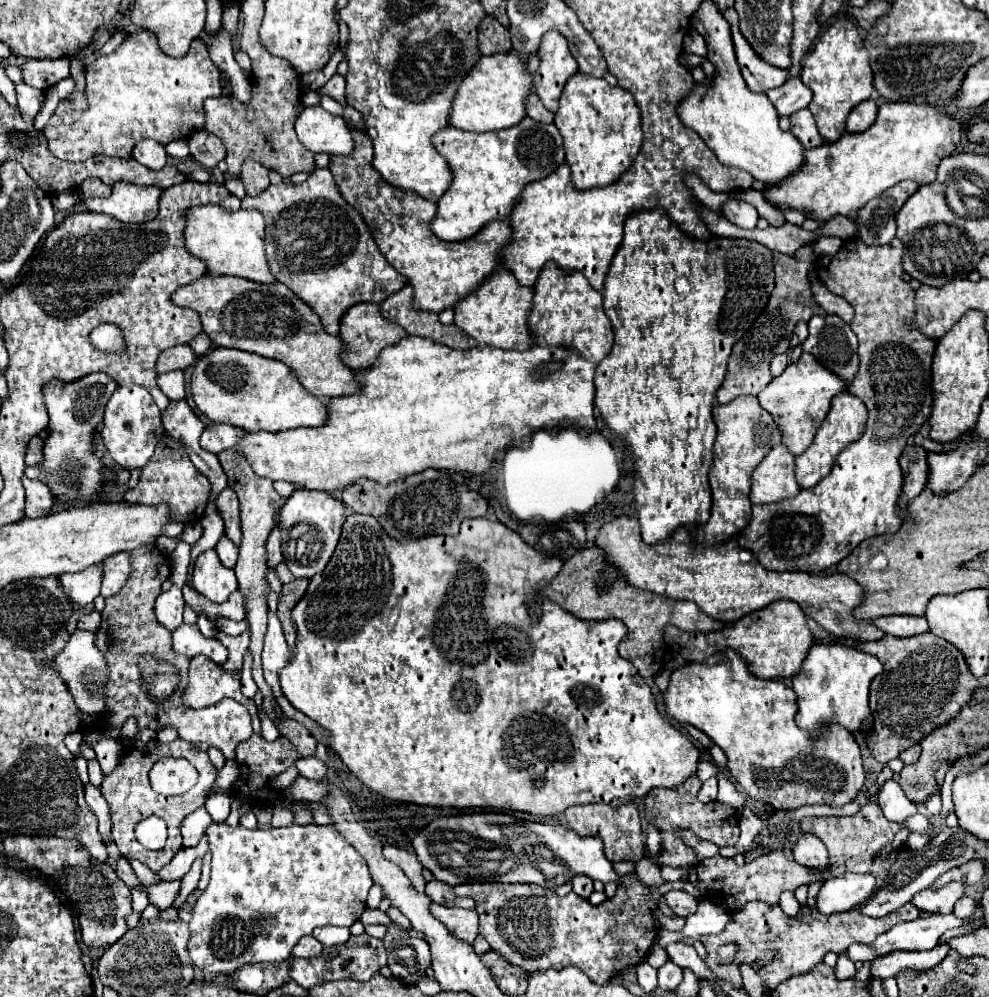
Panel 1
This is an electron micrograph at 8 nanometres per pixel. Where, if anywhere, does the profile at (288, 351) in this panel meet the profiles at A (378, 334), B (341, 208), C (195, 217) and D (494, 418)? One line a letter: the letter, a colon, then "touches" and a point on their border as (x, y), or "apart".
A: touches (343, 352)
B: touches (309, 305)
C: touches (241, 277)
D: touches (349, 394)

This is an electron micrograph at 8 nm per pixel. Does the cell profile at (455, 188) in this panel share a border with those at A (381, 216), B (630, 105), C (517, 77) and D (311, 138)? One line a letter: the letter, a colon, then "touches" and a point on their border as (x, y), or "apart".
A: touches (462, 239)
B: touches (562, 141)
C: touches (486, 131)
D: apart

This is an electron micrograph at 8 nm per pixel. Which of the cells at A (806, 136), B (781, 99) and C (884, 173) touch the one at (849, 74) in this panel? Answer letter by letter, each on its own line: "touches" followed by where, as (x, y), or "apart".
A: touches (816, 125)
B: touches (809, 89)
C: touches (836, 139)

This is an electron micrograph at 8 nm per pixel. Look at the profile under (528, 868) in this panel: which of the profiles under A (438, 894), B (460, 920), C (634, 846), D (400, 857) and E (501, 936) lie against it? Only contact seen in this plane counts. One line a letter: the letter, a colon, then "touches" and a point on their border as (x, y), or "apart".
A: touches (443, 881)
B: apart
C: touches (587, 836)
D: touches (417, 857)
E: touches (506, 882)

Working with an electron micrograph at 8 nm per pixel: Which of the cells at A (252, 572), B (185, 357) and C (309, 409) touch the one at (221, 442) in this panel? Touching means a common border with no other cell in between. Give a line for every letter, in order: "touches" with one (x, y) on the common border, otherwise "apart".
A: touches (225, 449)
B: apart
C: touches (232, 425)

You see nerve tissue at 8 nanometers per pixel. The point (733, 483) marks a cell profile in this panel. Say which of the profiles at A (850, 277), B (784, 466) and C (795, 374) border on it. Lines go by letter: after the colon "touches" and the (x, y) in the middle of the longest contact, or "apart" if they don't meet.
A: touches (748, 521)
B: touches (755, 469)
C: touches (772, 416)

